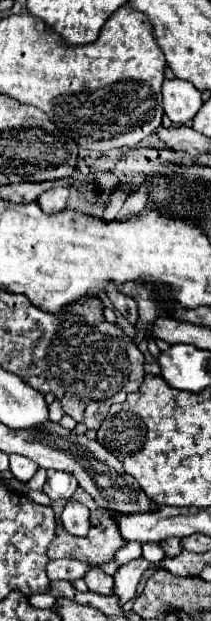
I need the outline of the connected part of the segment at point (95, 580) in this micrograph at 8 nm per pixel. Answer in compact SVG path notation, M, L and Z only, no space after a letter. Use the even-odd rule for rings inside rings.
M91 568L91 572L87 572L83 576L83 580L87 582L89 592L95 592L95 594L111 594L113 592L113 578L99 568Z

